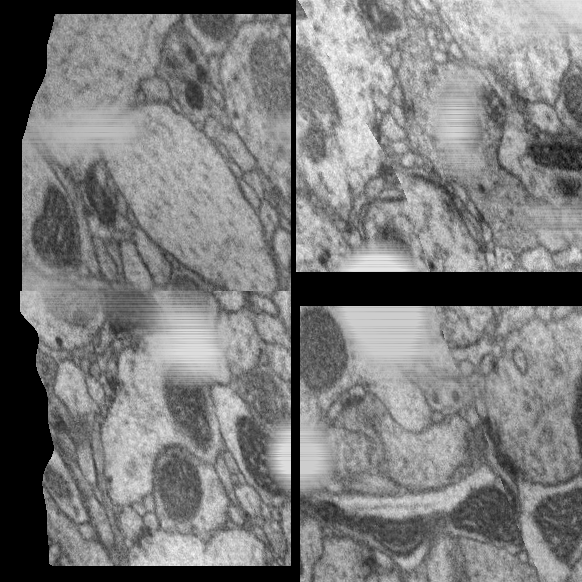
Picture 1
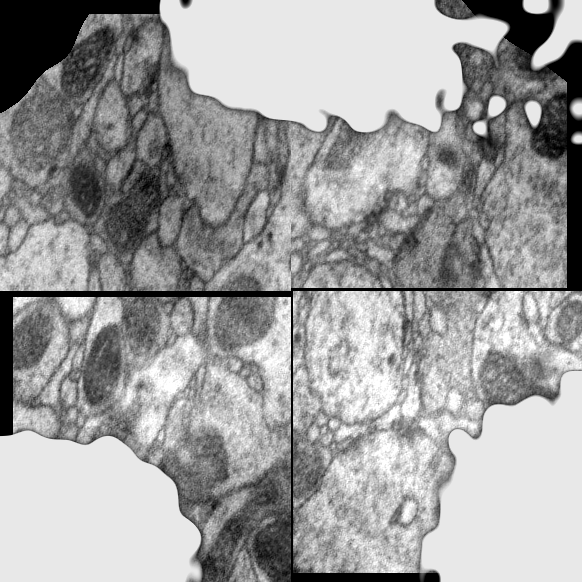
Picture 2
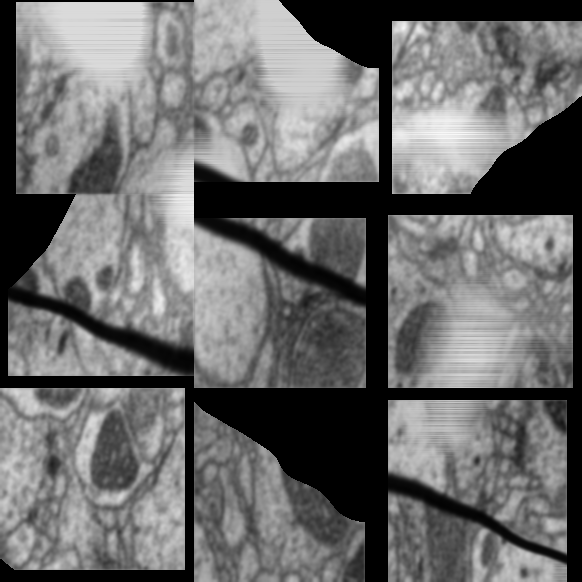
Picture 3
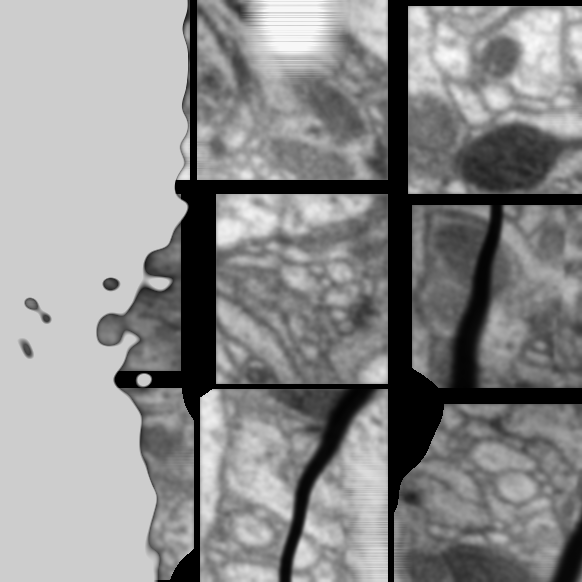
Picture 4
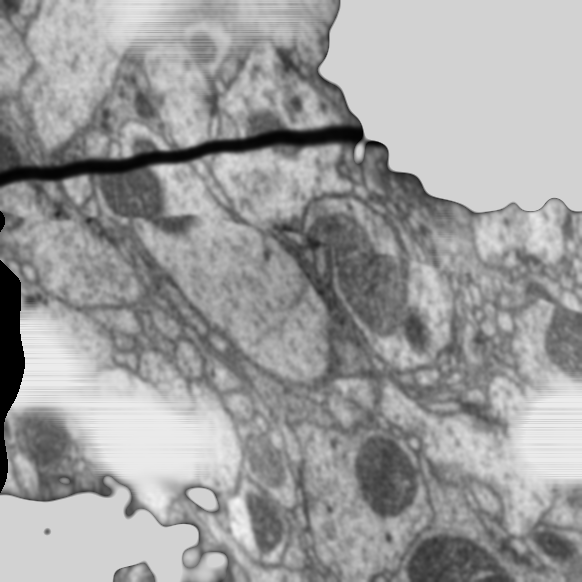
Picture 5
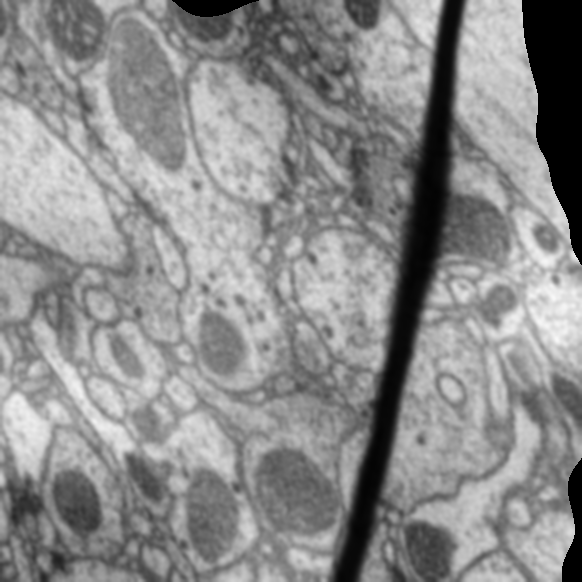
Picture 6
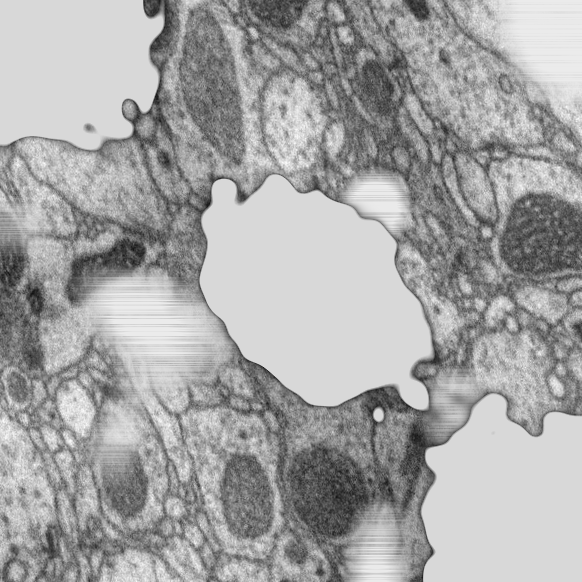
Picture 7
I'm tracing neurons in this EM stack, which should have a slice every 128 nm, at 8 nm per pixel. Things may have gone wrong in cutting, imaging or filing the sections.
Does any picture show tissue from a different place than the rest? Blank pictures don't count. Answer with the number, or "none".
4

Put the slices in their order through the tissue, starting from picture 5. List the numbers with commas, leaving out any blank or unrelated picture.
5, 3, 1, 2, 6, 7

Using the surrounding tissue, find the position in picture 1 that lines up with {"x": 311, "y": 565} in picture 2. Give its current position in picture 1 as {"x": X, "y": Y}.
{"x": 528, "y": 479}

